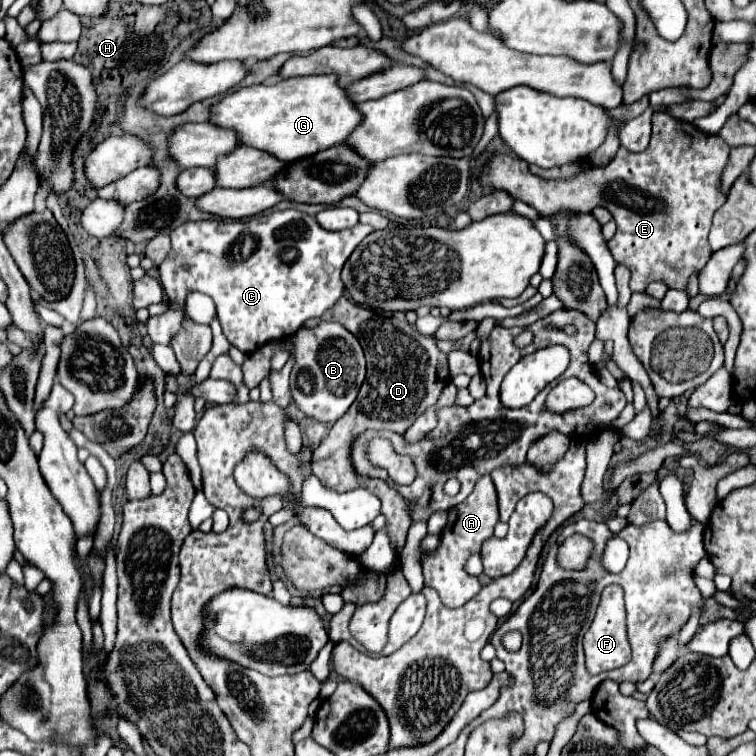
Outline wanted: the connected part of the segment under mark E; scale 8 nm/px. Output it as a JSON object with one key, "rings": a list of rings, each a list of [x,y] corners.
{"rings":[[[655,112],[655,114],[653,114],[653,134],[651,134],[651,142],[649,142],[647,150],[643,150],[643,152],[639,152],[639,154],[629,152],[627,148],[621,146],[621,148],[617,150],[615,158],[613,158],[607,166],[603,166],[603,168],[589,168],[587,172],[579,174],[579,176],[573,178],[573,180],[541,180],[541,178],[537,178],[537,176],[533,176],[533,174],[529,172],[527,162],[517,160],[517,158],[511,158],[511,156],[495,156],[495,158],[491,158],[489,166],[483,170],[481,182],[483,182],[483,184],[489,184],[489,186],[495,186],[495,188],[507,190],[513,198],[519,198],[519,200],[523,200],[525,204],[533,206],[541,216],[553,216],[553,214],[559,212],[561,208],[571,208],[571,210],[575,210],[575,212],[587,212],[587,208],[605,206],[605,208],[613,214],[613,220],[617,222],[617,232],[615,232],[615,236],[613,236],[607,244],[609,244],[609,250],[611,250],[615,262],[617,262],[617,264],[623,264],[623,266],[627,266],[627,268],[631,270],[631,290],[633,290],[633,292],[645,292],[645,288],[647,288],[651,282],[655,282],[655,280],[663,280],[663,282],[667,282],[669,288],[675,288],[675,290],[687,290],[691,274],[695,274],[695,272],[699,274],[699,272],[705,268],[705,264],[707,264],[707,260],[711,258],[711,254],[713,254],[713,252],[711,252],[711,246],[709,246],[709,242],[707,242],[707,234],[709,234],[711,218],[713,218],[715,210],[717,210],[719,206],[723,206],[723,202],[725,202],[725,198],[727,198],[727,196],[723,194],[723,190],[721,190],[721,174],[723,174],[725,166],[727,166],[727,160],[729,160],[729,146],[723,142],[721,136],[717,136],[717,134],[705,134],[705,132],[701,132],[697,126],[693,126],[691,122],[675,120],[675,118],[673,118],[671,114],[667,114],[667,112]]]}

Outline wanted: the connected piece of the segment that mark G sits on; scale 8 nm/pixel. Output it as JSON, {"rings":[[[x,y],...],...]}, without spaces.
{"rings":[[[335,74],[285,78],[273,84],[257,84],[227,94],[211,108],[211,122],[239,132],[243,144],[275,154],[283,162],[295,162],[347,140],[363,122],[363,114],[339,86]]]}

